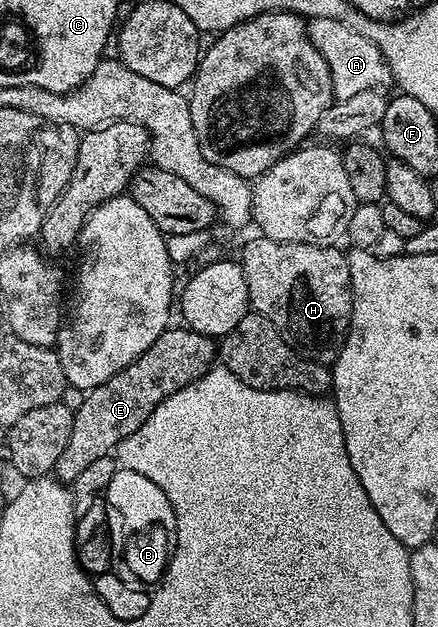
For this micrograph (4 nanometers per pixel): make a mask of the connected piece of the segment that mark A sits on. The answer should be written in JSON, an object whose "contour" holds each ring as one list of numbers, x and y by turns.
{"contour":[[314,16,308,21,307,35,309,41,315,46,315,50,323,54,323,62,327,62,331,70,334,101,346,100,355,94,363,94,363,90,380,89,385,86,381,84,390,83,389,66,379,46,374,40,368,40,363,34,356,32,345,21]]}

